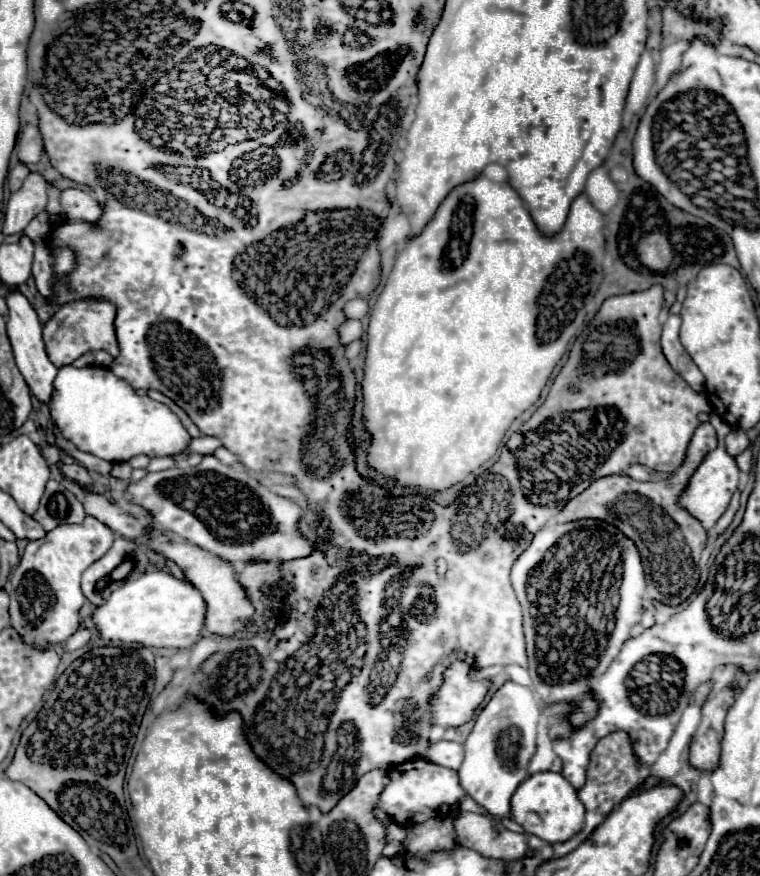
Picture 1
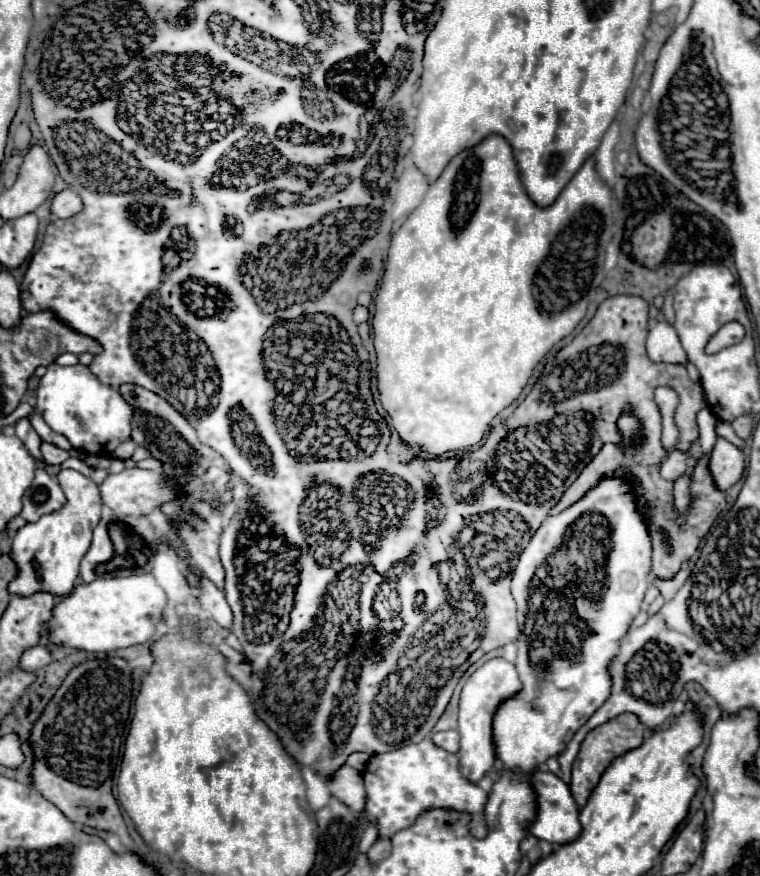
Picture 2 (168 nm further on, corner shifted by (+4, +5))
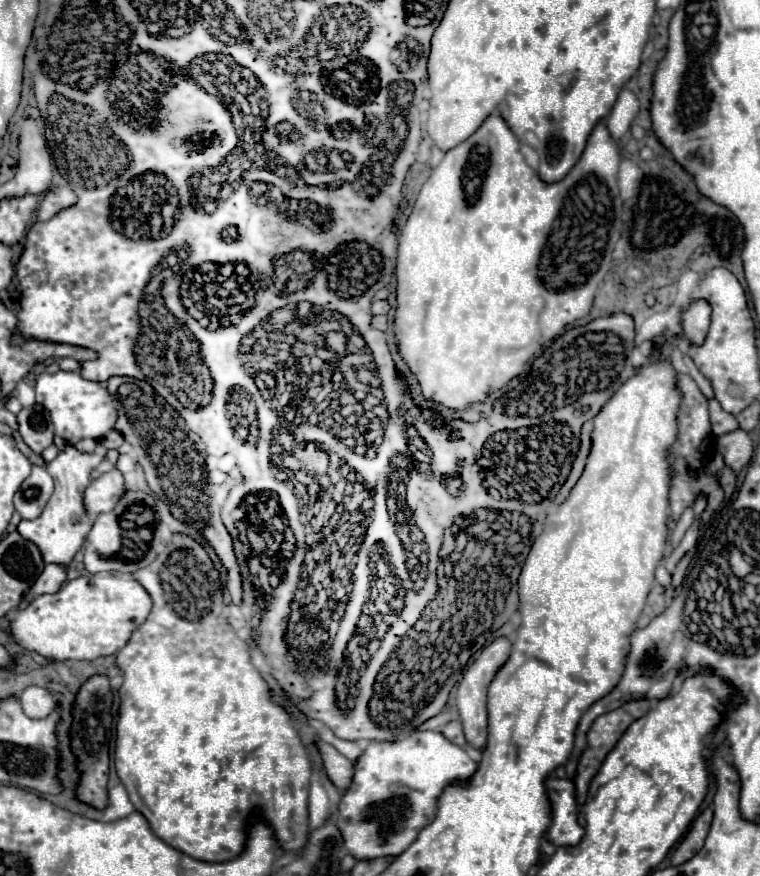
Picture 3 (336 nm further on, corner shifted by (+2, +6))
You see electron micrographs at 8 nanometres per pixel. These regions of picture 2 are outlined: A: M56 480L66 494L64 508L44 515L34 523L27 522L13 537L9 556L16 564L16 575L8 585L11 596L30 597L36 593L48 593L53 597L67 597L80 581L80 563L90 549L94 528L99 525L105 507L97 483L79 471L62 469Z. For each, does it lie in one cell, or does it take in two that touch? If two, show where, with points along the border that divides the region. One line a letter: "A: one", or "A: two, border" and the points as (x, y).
A: one

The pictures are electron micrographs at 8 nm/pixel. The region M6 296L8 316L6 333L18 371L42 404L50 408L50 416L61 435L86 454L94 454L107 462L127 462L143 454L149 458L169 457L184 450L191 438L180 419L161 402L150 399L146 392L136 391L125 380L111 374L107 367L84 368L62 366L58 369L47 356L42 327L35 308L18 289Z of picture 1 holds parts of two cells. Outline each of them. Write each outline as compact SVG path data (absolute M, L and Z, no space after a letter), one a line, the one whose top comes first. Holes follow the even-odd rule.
M11 289L7 295L5 301L8 306L8 316L5 319L6 333L10 340L16 367L30 387L31 395L34 395L42 404L47 404L48 401L51 401L52 392L54 392L53 383L59 369L50 362L49 356L47 356L42 338L43 323L38 319L39 316L30 301L24 294L18 292L18 289Z
M93 365L84 368L74 366L62 366L58 370L55 382L53 383L51 401L47 402L50 408L50 416L61 435L66 438L71 445L86 454L94 454L107 462L127 462L132 457L143 454L149 458L169 457L172 454L184 450L191 438L180 419L172 410L161 402L150 399L146 392L136 391L125 380L111 374L107 367Z

